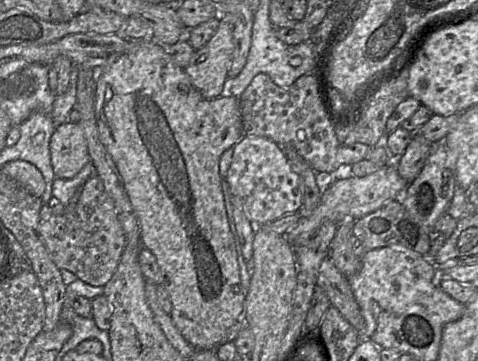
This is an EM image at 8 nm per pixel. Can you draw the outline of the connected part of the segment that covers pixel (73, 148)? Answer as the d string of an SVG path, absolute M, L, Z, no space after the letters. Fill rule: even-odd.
M78 123L57 126L49 141L49 151L55 178L71 179L89 161L83 129Z

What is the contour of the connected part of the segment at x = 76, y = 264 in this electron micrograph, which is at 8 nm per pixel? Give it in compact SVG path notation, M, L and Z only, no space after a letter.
M91 176L80 190L73 210L53 215L47 205L39 212L38 231L53 263L90 286L104 287L113 276L123 250L125 234L114 204L98 176Z

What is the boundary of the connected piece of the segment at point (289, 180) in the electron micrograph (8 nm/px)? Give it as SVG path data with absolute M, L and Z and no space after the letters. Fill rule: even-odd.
M243 136L233 147L231 163L224 181L231 197L237 198L246 218L256 226L273 222L286 215L297 213L301 207L301 183L292 171L285 155L275 142L260 136Z

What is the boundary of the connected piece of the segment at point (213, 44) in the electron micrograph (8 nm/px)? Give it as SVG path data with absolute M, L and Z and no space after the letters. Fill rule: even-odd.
M219 21L211 39L195 50L184 72L204 99L221 97L233 53L229 23Z

